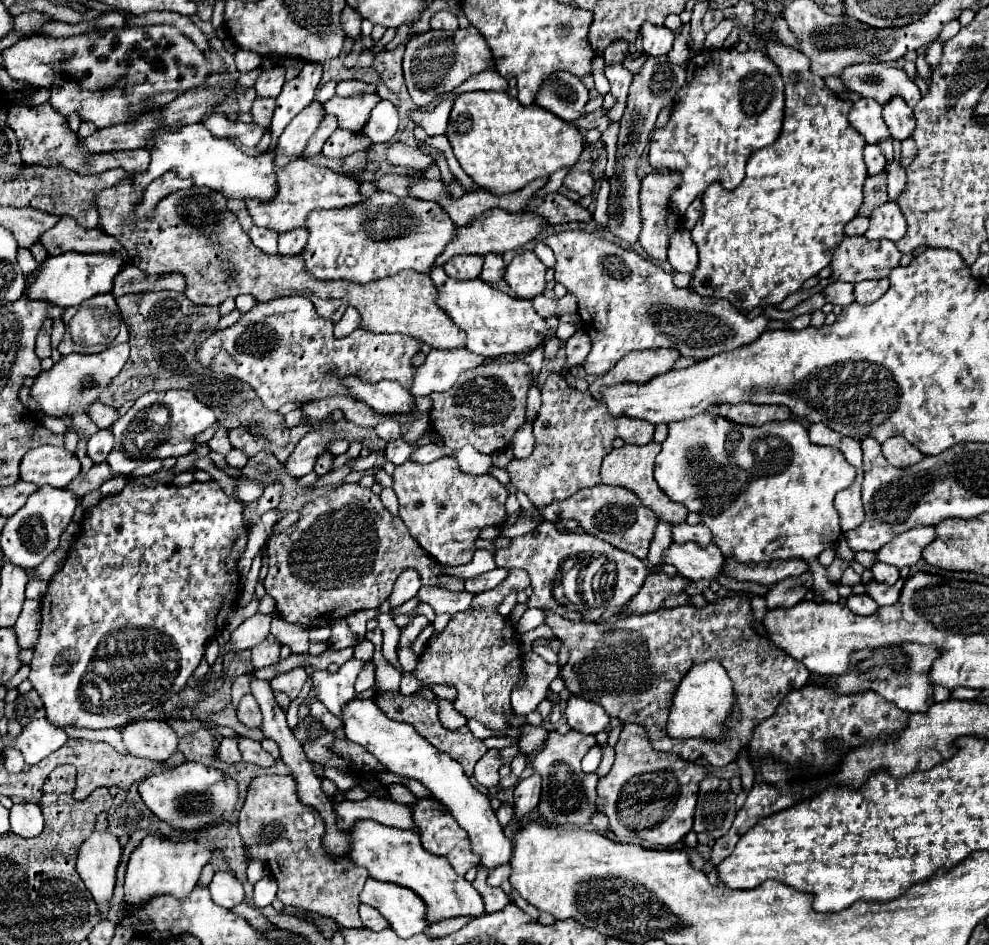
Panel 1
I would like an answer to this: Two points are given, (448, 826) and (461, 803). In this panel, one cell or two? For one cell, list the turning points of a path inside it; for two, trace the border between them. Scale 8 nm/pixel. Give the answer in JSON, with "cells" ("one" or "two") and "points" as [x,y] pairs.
{"cells":"two","points":[[449,813],[458,821],[460,827],[466,830],[470,838],[472,851],[479,855],[480,864]]}

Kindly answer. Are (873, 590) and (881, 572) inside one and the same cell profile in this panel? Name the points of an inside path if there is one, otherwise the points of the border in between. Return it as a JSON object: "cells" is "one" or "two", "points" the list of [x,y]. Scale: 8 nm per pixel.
{"cells":"two","points":[[873,580],[882,583],[887,583],[888,585],[894,585],[894,583],[897,583],[898,579],[901,578]]}

